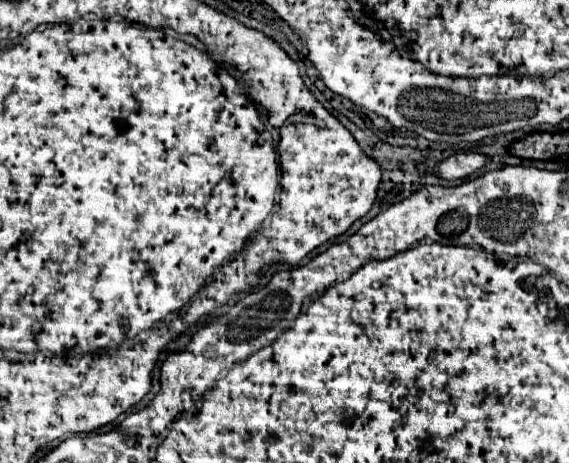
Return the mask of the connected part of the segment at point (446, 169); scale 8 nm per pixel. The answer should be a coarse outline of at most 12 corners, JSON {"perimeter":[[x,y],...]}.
{"perimeter":[[460,152],[442,160],[436,174],[456,180],[474,174],[490,158]]}

